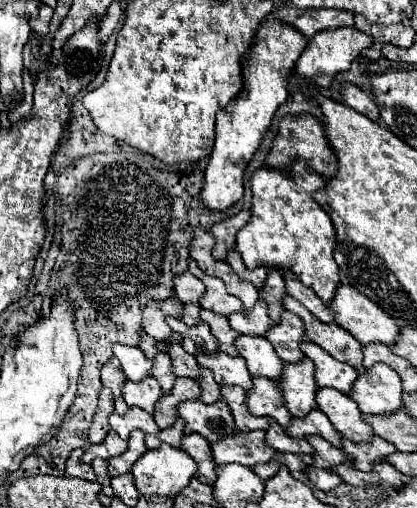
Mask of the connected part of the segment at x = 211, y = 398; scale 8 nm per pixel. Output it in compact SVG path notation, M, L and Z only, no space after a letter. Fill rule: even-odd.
M201 367L201 375L195 379L201 387L201 395L199 395L199 401L203 403L215 403L215 401L221 401L221 393L219 393L219 385L215 383L213 379L213 373L205 367Z

